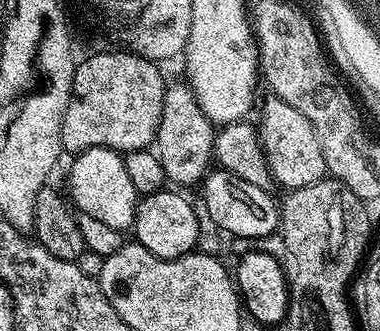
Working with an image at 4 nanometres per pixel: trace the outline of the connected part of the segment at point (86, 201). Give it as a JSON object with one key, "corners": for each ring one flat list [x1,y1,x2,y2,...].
{"corners":[[96,146,80,151,74,158,77,159,69,170,69,192,67,191,72,205,78,211,106,223,108,227,128,231,137,215,139,195,135,184,131,184,131,179,127,177,124,157,106,146]]}

